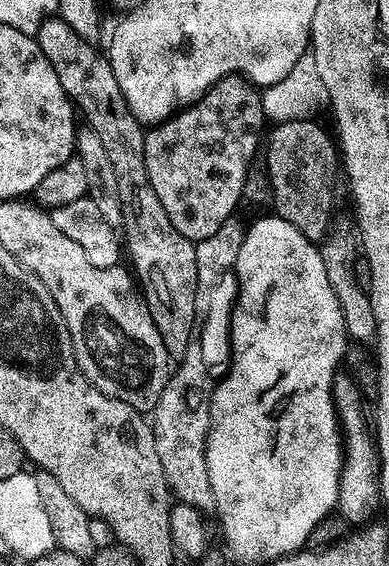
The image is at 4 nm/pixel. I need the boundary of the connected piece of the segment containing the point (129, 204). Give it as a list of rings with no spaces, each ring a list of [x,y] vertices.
[[[54,22],[42,24],[37,32],[41,53],[49,57],[49,65],[53,65],[53,73],[57,73],[61,89],[65,89],[78,114],[87,118],[84,119],[86,126],[101,137],[101,145],[105,145],[109,152],[109,162],[117,177],[117,193],[121,196],[121,235],[126,252],[128,249],[131,253],[138,282],[143,282],[141,291],[145,296],[145,306],[151,312],[157,333],[161,333],[168,356],[181,357],[189,349],[189,341],[197,331],[194,307],[194,298],[198,295],[195,243],[173,229],[173,221],[169,221],[157,193],[153,193],[153,185],[149,185],[149,173],[145,173],[145,127],[137,121],[137,117],[133,117],[125,101],[125,93],[121,93],[121,85],[117,85],[117,77],[113,77],[111,62],[106,54],[99,52],[98,55],[94,51],[96,48],[73,33],[67,23]]]

